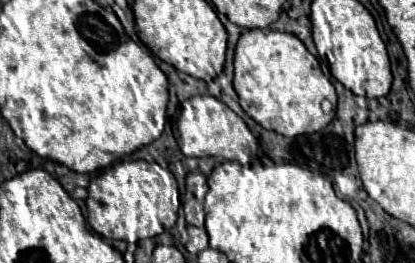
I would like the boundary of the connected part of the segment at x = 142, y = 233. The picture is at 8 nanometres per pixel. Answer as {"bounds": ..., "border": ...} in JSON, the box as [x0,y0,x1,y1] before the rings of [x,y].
{"bounds":[87,159,179,241],"border":[[[143,159],[119,161],[99,173],[87,187],[87,223],[107,239],[141,241],[171,229],[177,223],[179,191],[171,171]]]}

